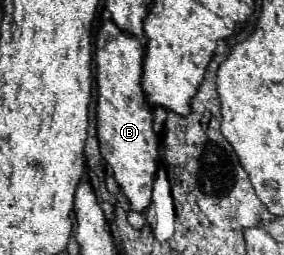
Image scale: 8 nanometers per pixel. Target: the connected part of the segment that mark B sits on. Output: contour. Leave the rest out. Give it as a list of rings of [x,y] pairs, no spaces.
[[[106,21],[96,39],[96,85],[98,85],[98,107],[96,107],[96,131],[100,153],[109,167],[120,189],[126,193],[132,209],[144,211],[150,205],[152,185],[160,161],[158,137],[153,129],[152,107],[144,99],[140,85],[142,79],[144,47],[138,37],[128,35]]]

